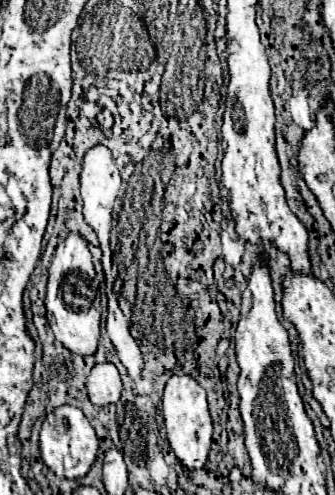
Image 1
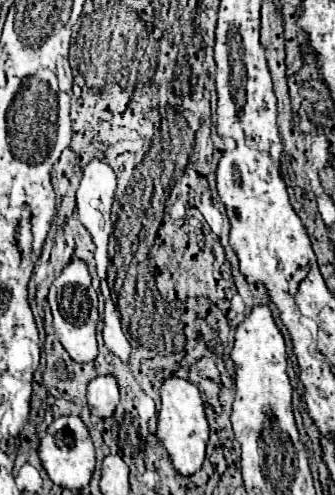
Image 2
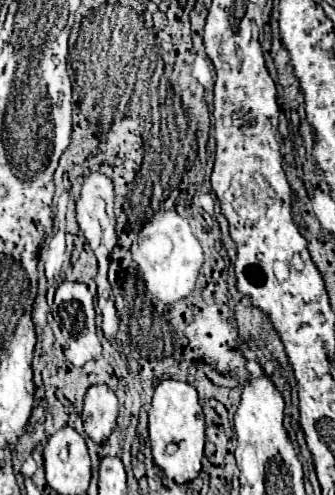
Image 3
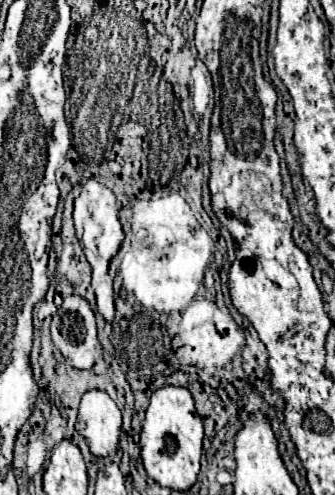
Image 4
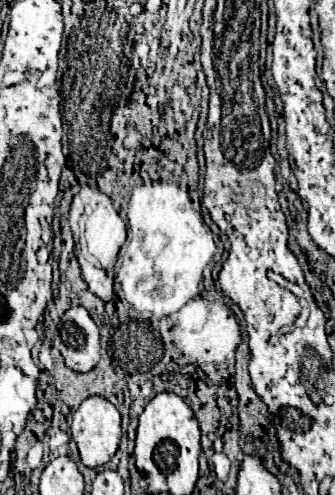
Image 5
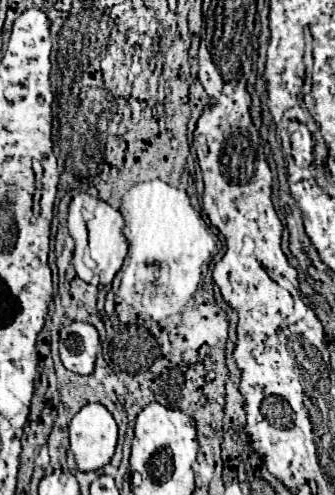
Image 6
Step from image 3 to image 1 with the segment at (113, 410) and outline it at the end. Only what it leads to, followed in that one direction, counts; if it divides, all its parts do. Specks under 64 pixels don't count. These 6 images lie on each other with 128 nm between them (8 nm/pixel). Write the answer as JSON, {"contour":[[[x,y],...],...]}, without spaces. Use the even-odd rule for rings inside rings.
{"contour":[[[112,362],[96,364],[86,380],[90,402],[96,406],[108,406],[120,400],[122,392],[122,380],[118,374],[118,368]]]}

